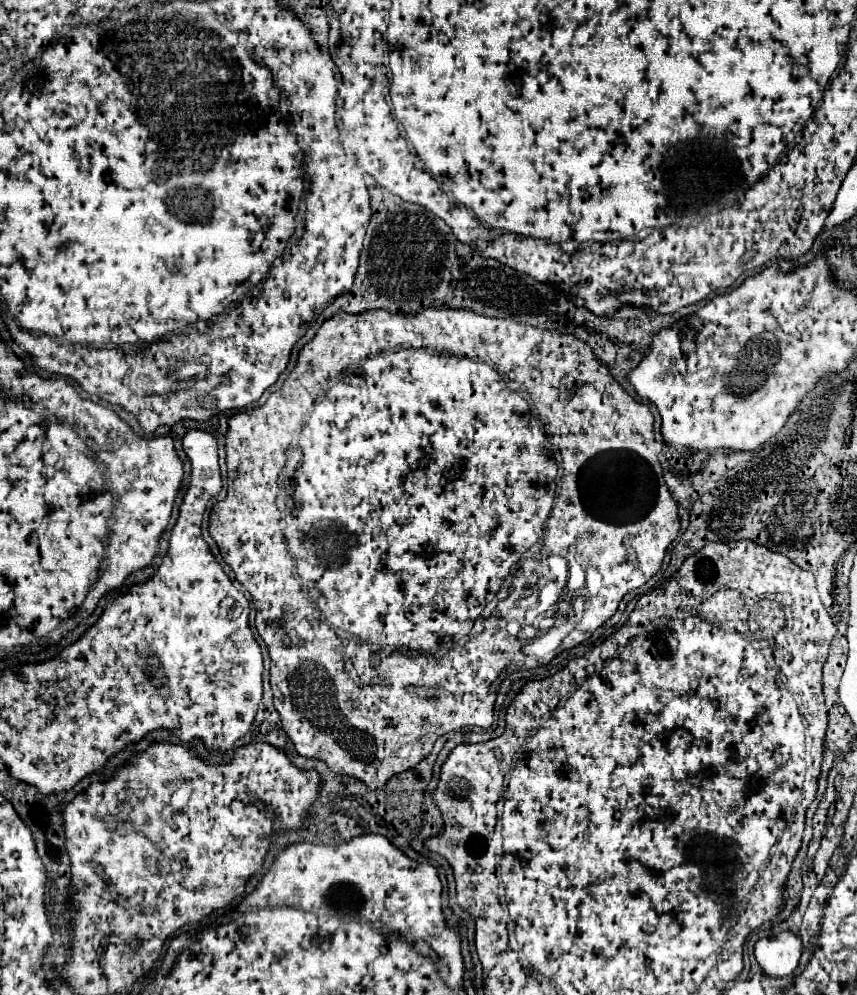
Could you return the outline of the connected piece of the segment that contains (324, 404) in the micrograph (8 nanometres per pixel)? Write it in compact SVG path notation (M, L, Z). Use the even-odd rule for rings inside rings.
M440 307L440 309L426 309L426 311L422 311L422 313L414 315L414 317L394 315L394 313L388 313L388 311L384 311L384 309L364 311L364 313L358 313L358 315L350 315L350 313L338 311L338 313L334 313L330 319L326 319L326 321L322 323L322 327L318 329L318 333L314 335L314 339L312 339L310 343L306 343L306 345L300 349L300 353L298 353L298 361L296 361L296 367L290 371L288 379L284 381L284 387L282 387L280 391L274 391L274 393L268 397L268 401L266 401L264 405L258 405L258 407L248 407L248 409L244 409L244 411L234 413L228 425L230 425L230 427L228 427L228 433L226 433L228 493L226 493L226 499L224 499L224 501L216 503L216 507L214 507L212 515L210 515L210 535L212 535L212 539L218 543L218 547L220 547L220 553L222 553L222 557L224 557L224 561L226 561L226 563L230 565L230 569L234 571L234 577L236 577L236 579L238 579L238 581L240 581L240 583L242 583L242 585L248 589L248 593L252 595L252 599L254 599L256 603L260 603L260 605L254 605L254 607L256 607L258 633L260 633L260 637L264 639L264 643L266 643L266 647L268 647L268 653L270 653L270 659L272 659L272 665L270 665L270 685L272 685L272 691L274 691L274 707L276 707L276 711L280 713L282 727L284 727L286 735L290 737L290 741L294 743L294 747L296 747L298 755L302 755L302 757L314 757L314 759L322 759L322 761L326 761L326 765L328 765L332 771L342 773L342 775L352 775L352 777L358 777L358 779L360 779L360 781L364 781L364 783L366 783L370 789L382 789L382 787L384 787L384 783L386 783L386 781L388 781L392 775L402 773L402 771L406 771L406 769L412 769L412 767L414 767L414 765L416 765L420 759L424 759L424 757L426 757L426 755L432 751L432 745L434 745L436 737L440 737L440 735L444 735L444 733L448 733L448 731L462 729L462 727L484 727L484 729L486 729L486 727L490 727L490 725L492 725L492 715L494 715L494 701L496 701L496 693L498 693L498 687L500 687L500 677L504 675L504 671L507 670L514 659L516 659L516 665L520 665L522 669L532 669L532 667L544 665L544 661L542 661L544 658L542 658L541 648L539 645L537 645L541 643L541 638L535 639L540 633L538 629L539 624L531 623L531 618L533 619L533 617L536 617L537 619L538 617L541 618L544 616L552 616L552 614L557 613L557 610L559 610L559 616L567 617L573 613L571 603L566 602L566 604L558 604L562 600L560 597L562 597L563 589L565 588L567 582L566 579L569 575L569 564L567 562L568 558L566 553L568 553L568 555L572 555L572 557L576 557L577 562L583 562L586 573L584 595L579 595L575 598L584 601L585 610L581 622L571 632L572 647L574 647L577 644L589 639L598 627L603 625L614 615L614 613L616 613L618 603L620 603L620 599L622 599L626 593L630 593L630 591L634 591L634 589L642 587L642 585L644 585L644 583L646 583L646 581L648 581L652 575L656 575L656 573L660 571L660 567L662 567L662 559L664 559L664 555L666 555L666 549L668 549L668 545L670 545L670 543L676 539L678 529L680 529L676 501L672 499L670 491L666 489L666 483L664 483L664 477L662 477L662 469L660 469L660 463L658 463L658 453L656 453L656 447L654 447L654 433L652 433L654 417L652 417L652 413L650 413L648 405L644 405L644 403L636 403L636 401L634 401L634 397L630 397L630 395L628 395L628 393L626 393L626 391L624 391L624 389L622 389L622 387L620 387L620 385L618 385L618 383L616 383L616 381L610 377L608 369L606 369L606 367L604 367L604 365L602 365L602 363L600 363L600 361L598 361L598 359L592 355L592 349L590 349L590 347L588 347L584 341L576 339L574 335L564 335L564 333L560 335L560 333L556 333L556 331L544 331L544 329L538 329L538 327L532 327L532 325L526 325L526 323L516 323L516 321L510 321L510 319L492 319L492 317L486 317L486 315L472 313L472 311L464 311L464 309L446 309L446 307ZM490 365L494 365L494 369L496 369L496 371L498 371L498 373L500 373L500 375L502 375L506 381L508 381L508 379L518 381L522 391L528 391L532 397L536 397L536 417L542 421L542 427L544 427L548 433L550 433L554 447L556 447L556 449L560 449L562 453L564 453L564 451L568 453L568 461L562 461L562 463L560 463L562 471L568 475L568 485L566 485L566 487L558 487L556 501L554 501L554 489L556 489L556 469L558 469L558 463L556 463L556 459L552 457L552 451L550 451L552 447L550 447L550 443L548 443L548 437L546 437L546 433L542 431L540 421L538 421L536 417L532 417L532 413L530 413L530 409L528 409L526 399L522 399L518 393L512 393L512 391L510 391L506 385L500 385L500 389L496 389L496 383L498 383L498 381L502 381L502 377L500 377L500 375L498 375L498 373L496 373L496 371L494 371ZM540 537L542 537L543 541L545 542L541 552L542 560L535 560L532 558L523 558L521 560L520 567L518 569L519 571L512 576L513 586L510 594L507 598L499 601L497 605L496 611L500 613L500 616L493 615L487 619L484 618L483 632L470 636L464 647L462 647L462 645L456 645L452 651L450 651L450 649L442 649L442 645L454 645L454 643L456 643L456 641L458 641L462 635L466 635L466 633L472 629L472 623L474 623L474 619L476 619L476 617L480 617L480 615L482 615L482 609L484 609L486 601L490 601L490 599L496 595L496 591L498 591L498 589L500 589L500 585L504 583L504 577L506 577L506 575L510 575L510 573L516 569L516 563L520 561L520 557L522 557L522 555L528 551L528 547L532 547L532 545L534 545L534 543L536 543ZM520 646L525 646L522 651L529 657L525 657L524 654L524 657L515 657L517 652L521 652ZM532 647L537 647L537 649L541 651L540 657L529 653L528 650ZM438 651L448 651L448 653L446 653L446 655L440 655L440 657L438 657L438 655L436 655L436 657L428 657L428 655L426 655L426 653L438 653Z

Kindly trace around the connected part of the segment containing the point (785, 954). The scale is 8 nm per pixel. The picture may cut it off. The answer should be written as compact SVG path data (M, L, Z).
M782 931L774 937L762 937L754 947L754 955L766 977L782 979L796 971L802 955L802 943L796 933Z

